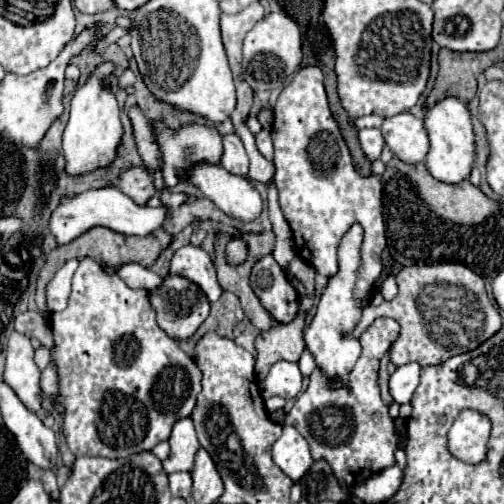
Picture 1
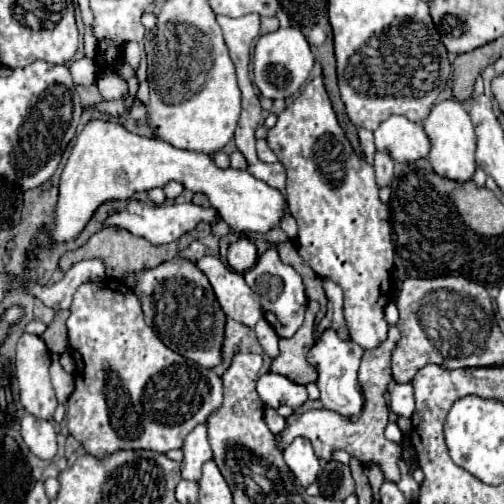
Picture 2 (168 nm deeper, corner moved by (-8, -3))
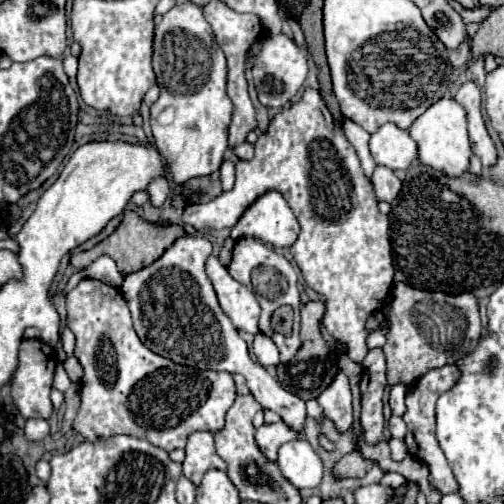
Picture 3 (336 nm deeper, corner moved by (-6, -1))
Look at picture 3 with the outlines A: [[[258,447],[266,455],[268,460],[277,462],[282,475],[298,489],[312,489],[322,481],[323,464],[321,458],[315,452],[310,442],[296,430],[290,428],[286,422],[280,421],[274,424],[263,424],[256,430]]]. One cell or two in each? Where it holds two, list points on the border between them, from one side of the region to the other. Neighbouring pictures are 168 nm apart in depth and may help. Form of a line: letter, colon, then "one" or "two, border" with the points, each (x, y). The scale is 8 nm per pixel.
A: two, border (302, 436), (286, 441), (277, 450), (275, 460)

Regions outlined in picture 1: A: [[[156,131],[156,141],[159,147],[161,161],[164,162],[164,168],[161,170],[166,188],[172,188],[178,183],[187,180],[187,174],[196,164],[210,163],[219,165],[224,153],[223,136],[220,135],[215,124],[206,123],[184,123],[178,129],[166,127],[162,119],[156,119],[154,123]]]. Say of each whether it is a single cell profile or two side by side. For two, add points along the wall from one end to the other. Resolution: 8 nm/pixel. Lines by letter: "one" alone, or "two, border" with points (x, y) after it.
A: one

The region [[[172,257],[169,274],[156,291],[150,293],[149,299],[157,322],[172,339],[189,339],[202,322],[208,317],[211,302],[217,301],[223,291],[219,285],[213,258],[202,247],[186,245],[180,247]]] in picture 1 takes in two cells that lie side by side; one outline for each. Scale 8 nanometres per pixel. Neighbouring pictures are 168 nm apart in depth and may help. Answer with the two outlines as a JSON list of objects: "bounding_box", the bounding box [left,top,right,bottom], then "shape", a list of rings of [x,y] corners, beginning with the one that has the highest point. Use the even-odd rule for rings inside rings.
[{"bounding_box":[169,245,223,302],"shape":[[[186,245],[180,247],[172,257],[169,275],[176,275],[189,279],[198,285],[209,302],[217,301],[223,291],[219,285],[213,258],[202,247]]]},{"bounding_box":[149,274,211,342],"shape":[[[169,274],[165,276],[162,286],[150,293],[149,299],[153,311],[156,311],[158,325],[176,342],[179,342],[179,339],[189,339],[198,330],[208,317],[211,304],[198,285],[184,277]]]}]

